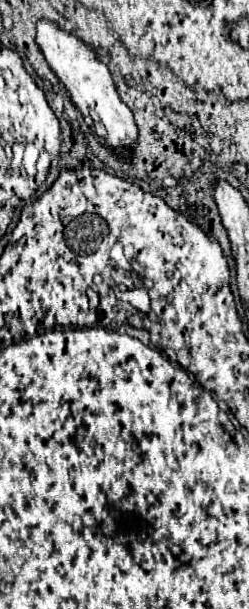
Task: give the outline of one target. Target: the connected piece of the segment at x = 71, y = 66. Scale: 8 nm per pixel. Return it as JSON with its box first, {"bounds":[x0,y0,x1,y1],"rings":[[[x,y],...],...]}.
{"bounds":[37,19,137,149],"rings":[[[39,19],[37,21],[37,45],[41,47],[49,67],[65,85],[71,95],[73,105],[83,113],[87,125],[93,129],[95,137],[109,147],[125,147],[131,149],[137,141],[137,125],[131,109],[119,99],[117,87],[107,65],[99,59],[97,51],[79,39],[77,35],[59,27],[57,21]]]}

